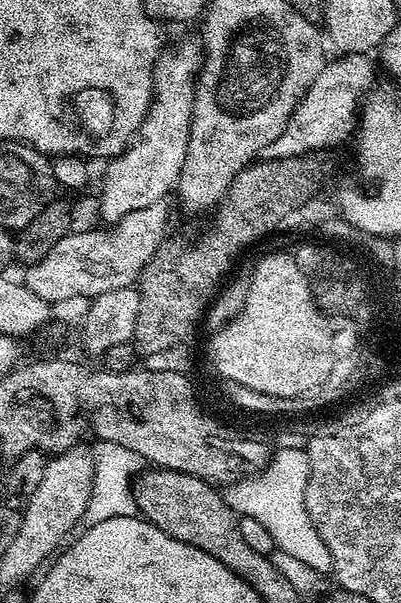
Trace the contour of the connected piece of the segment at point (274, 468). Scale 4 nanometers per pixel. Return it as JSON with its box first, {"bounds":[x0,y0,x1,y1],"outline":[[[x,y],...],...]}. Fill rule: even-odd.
{"bounds":[223,449,333,577],"outline":[[[299,449],[274,450],[263,470],[249,478],[230,483],[223,494],[230,509],[238,516],[255,518],[271,533],[274,548],[283,550],[306,562],[321,577],[328,576],[333,570],[331,553],[327,553],[327,545],[323,545],[323,537],[311,525],[311,517],[307,513],[305,494],[307,493],[307,477],[309,476],[309,458],[307,453]]]}

